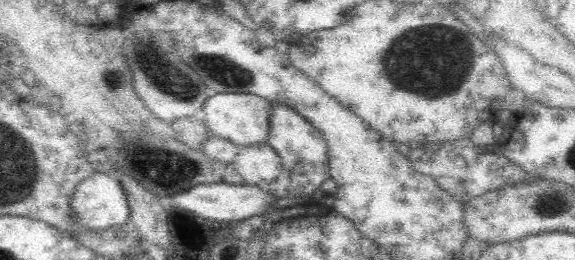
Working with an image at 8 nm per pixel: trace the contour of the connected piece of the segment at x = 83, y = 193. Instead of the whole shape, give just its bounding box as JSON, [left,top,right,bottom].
[71,172,130,229]

